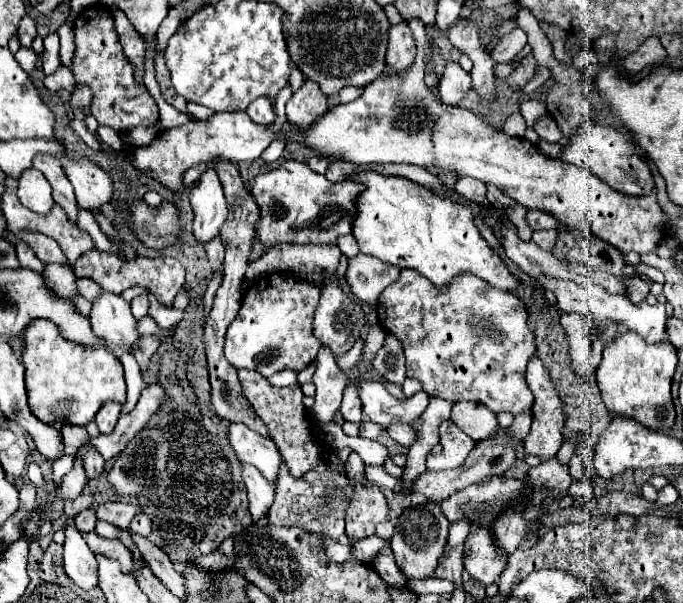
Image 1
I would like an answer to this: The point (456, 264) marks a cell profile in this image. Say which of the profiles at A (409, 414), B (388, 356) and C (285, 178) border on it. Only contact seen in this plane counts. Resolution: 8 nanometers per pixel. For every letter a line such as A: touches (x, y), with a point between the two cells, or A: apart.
A: apart
B: apart
C: touches (356, 201)

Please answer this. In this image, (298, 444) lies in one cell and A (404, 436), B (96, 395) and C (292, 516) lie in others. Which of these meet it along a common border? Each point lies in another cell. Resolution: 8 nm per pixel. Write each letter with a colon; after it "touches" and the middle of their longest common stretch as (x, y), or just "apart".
A: apart
B: apart
C: touches (306, 474)

